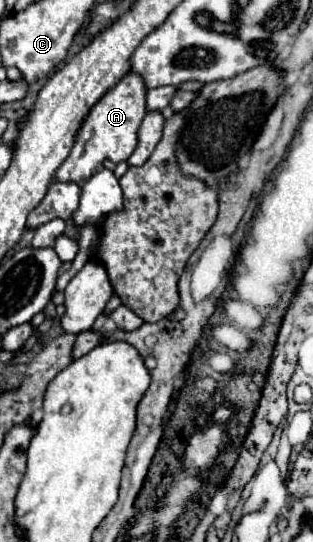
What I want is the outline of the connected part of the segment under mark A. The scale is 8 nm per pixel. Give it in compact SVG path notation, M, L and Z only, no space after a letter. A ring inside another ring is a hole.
M127 74L115 88L111 88L87 114L81 122L81 128L75 136L75 144L67 156L67 160L57 168L55 180L59 182L85 182L105 160L115 164L127 160L135 150L137 130L145 118L145 84L141 76Z

